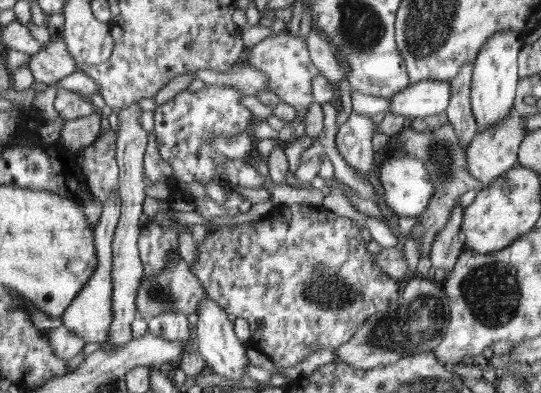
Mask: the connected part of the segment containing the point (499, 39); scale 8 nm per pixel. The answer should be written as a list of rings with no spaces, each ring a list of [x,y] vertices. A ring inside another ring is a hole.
[[[496,32],[480,50],[472,64],[471,77],[471,109],[476,120],[477,130],[494,128],[502,118],[513,110],[519,84],[518,56],[523,45],[523,39],[516,32]]]

